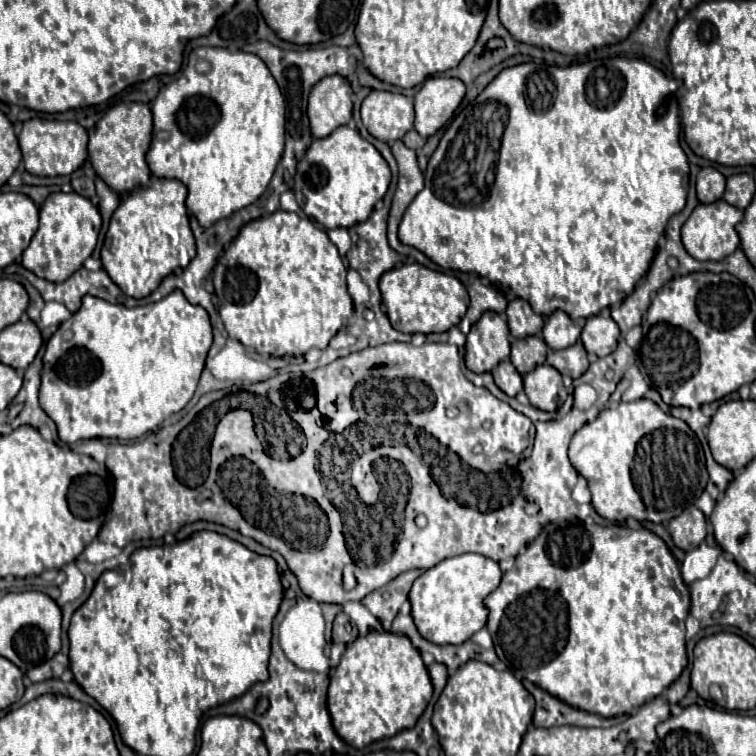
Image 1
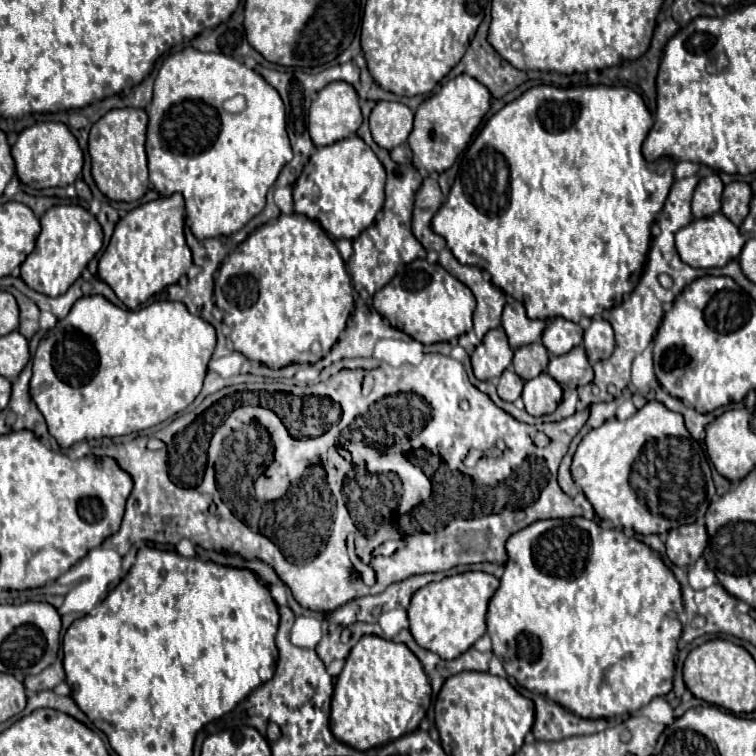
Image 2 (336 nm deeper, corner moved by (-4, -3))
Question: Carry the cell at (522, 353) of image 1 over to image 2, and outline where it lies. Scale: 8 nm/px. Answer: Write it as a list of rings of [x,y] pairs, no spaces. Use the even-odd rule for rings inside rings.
[[[541,341],[515,349],[513,369],[523,381],[529,381],[529,379],[537,377],[539,373],[543,373],[547,369],[547,363],[549,363],[549,353]]]

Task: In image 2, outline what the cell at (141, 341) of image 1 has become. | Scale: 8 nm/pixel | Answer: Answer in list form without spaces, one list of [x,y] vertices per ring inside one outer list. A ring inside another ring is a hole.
[[[103,295],[81,297],[65,319],[45,333],[35,357],[31,377],[31,399],[43,413],[49,433],[67,449],[83,439],[129,435],[143,431],[177,415],[199,395],[207,363],[213,355],[217,337],[213,325],[191,315],[183,303],[159,301],[143,309],[121,309]]]

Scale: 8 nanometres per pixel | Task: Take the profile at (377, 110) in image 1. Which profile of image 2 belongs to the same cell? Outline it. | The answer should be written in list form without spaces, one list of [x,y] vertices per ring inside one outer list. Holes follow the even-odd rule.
[[[379,101],[369,117],[375,143],[387,151],[403,145],[413,129],[413,111],[403,103]]]

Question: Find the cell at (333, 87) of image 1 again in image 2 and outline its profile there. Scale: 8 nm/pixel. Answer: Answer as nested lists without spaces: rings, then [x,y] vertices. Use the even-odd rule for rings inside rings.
[[[333,81],[327,87],[323,87],[317,93],[317,99],[311,103],[311,109],[309,109],[309,133],[317,147],[331,145],[331,143],[337,143],[341,139],[349,137],[351,133],[355,133],[359,129],[361,121],[363,121],[363,117],[361,117],[361,109],[359,109],[357,91],[353,89],[353,85],[349,85],[345,81]]]

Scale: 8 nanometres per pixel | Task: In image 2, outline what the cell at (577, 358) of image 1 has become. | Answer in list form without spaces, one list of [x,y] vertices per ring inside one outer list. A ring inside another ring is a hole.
[[[575,347],[575,351],[569,351],[567,355],[551,357],[547,373],[557,383],[567,387],[581,387],[593,381],[593,369],[587,361],[583,347]]]

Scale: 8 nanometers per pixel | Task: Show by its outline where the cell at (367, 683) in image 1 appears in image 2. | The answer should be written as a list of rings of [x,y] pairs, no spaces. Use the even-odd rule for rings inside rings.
[[[365,635],[351,649],[345,667],[337,677],[331,701],[331,733],[337,741],[357,751],[367,751],[415,731],[429,705],[429,679],[409,647],[405,643]]]

